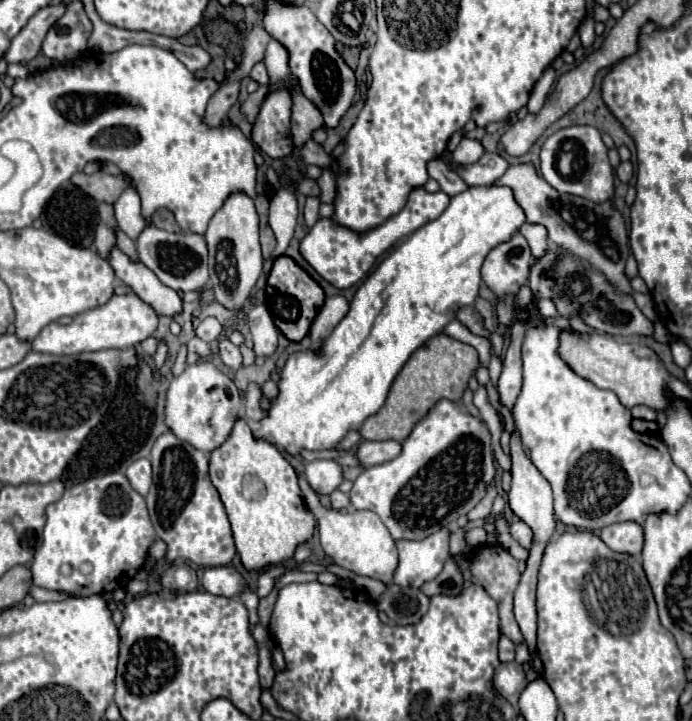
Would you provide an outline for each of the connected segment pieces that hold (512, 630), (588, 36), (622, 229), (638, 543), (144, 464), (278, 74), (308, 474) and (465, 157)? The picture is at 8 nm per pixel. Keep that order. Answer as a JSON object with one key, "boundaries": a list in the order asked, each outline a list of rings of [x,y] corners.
{"boundaries":[[[[484,543],[484,545],[478,545],[474,551],[470,551],[468,555],[464,555],[460,559],[460,569],[468,569],[472,573],[472,579],[476,583],[480,583],[488,595],[498,601],[498,609],[500,609],[500,631],[510,637],[514,641],[514,645],[520,645],[522,643],[522,633],[518,629],[518,623],[514,619],[514,611],[512,611],[512,599],[514,599],[514,591],[518,587],[518,581],[520,581],[520,571],[518,571],[518,561],[500,545],[490,545],[490,543]]],[[[584,17],[584,21],[580,23],[578,27],[578,35],[580,35],[580,41],[584,47],[590,47],[592,41],[594,41],[594,19],[592,17]]],[[[532,163],[512,165],[496,183],[512,187],[516,201],[520,203],[520,207],[526,213],[528,223],[542,223],[548,229],[548,239],[552,245],[560,245],[562,249],[566,249],[574,257],[580,257],[580,261],[584,261],[590,267],[594,267],[596,271],[604,273],[604,277],[608,277],[608,281],[612,281],[612,285],[616,285],[616,289],[620,289],[620,293],[628,293],[636,301],[636,305],[640,305],[640,311],[648,319],[652,319],[652,321],[658,319],[652,297],[644,295],[644,293],[636,293],[630,287],[628,277],[624,275],[624,265],[626,265],[626,259],[630,255],[630,247],[628,247],[626,223],[624,223],[624,219],[614,203],[596,205],[596,203],[582,199],[582,197],[562,195],[556,189],[552,189],[538,175],[538,171]]],[[[622,521],[616,525],[606,525],[600,531],[600,539],[614,551],[640,555],[642,543],[644,543],[644,533],[636,521]]],[[[136,459],[128,471],[126,477],[130,481],[130,485],[134,487],[134,491],[138,491],[140,495],[146,495],[150,485],[152,485],[152,467],[148,459]]],[[[272,39],[268,43],[266,49],[266,57],[264,57],[268,75],[270,75],[270,83],[282,81],[290,75],[290,67],[288,67],[288,51],[284,49],[284,45],[280,45],[280,41]]],[[[316,459],[304,465],[304,477],[318,495],[330,495],[342,483],[342,467],[336,461]]],[[[462,139],[460,145],[456,147],[456,151],[452,151],[452,161],[456,165],[470,165],[476,163],[484,153],[484,147],[478,139]]]]}

